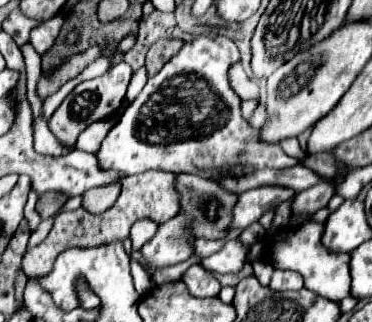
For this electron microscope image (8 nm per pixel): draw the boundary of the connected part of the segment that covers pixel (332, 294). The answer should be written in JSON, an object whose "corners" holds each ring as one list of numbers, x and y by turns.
{"corners":[[310,222,306,226,298,226,296,230,290,230,288,240,284,238,284,230,276,236,270,236,266,240,268,244,268,252,272,256,272,264,274,268,288,268,288,270,296,270,304,276,304,286,312,292,316,292,322,298,328,298,332,302,340,302,342,298,346,298,350,294,350,278,348,278,348,254,334,254,328,252,322,242,324,224,316,224]]}

